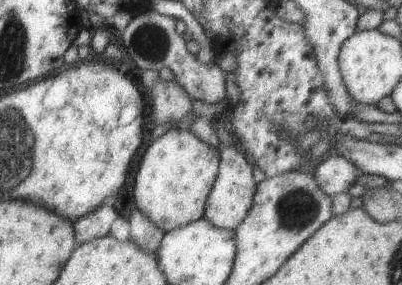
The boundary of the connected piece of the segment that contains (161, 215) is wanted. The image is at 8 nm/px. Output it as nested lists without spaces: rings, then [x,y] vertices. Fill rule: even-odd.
[[[170,128],[153,140],[143,153],[139,171],[135,175],[135,207],[165,233],[203,218],[220,161],[220,151],[201,141],[190,129]]]

